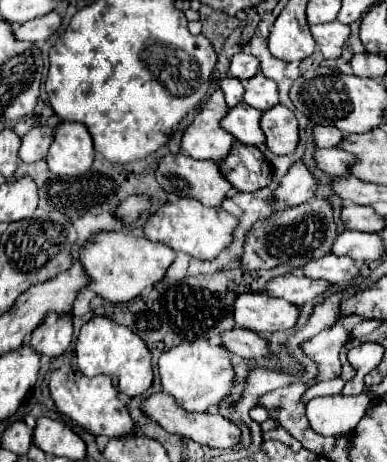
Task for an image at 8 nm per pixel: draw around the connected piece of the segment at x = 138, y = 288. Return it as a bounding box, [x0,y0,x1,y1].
[77,232,175,302]

